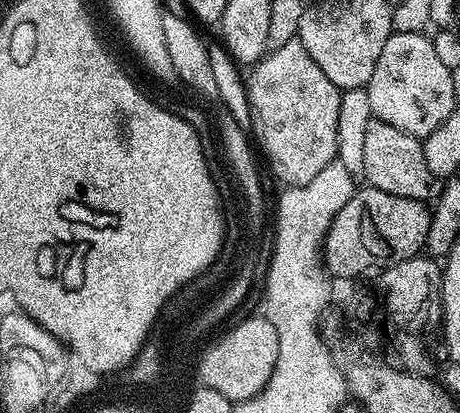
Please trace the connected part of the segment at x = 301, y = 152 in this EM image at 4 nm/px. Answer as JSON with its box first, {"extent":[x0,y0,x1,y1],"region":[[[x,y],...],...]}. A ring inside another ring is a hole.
{"extent":[247,39,343,186],"region":[[[298,39],[287,42],[287,46],[272,49],[252,65],[250,72],[253,73],[247,76],[247,87],[251,134],[257,139],[258,146],[265,151],[270,170],[285,186],[311,182],[311,178],[315,178],[315,174],[319,174],[323,166],[337,159],[336,131],[343,92],[323,74],[323,70],[315,64],[314,58],[307,54],[307,50]]]}

